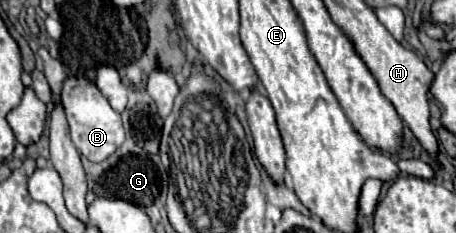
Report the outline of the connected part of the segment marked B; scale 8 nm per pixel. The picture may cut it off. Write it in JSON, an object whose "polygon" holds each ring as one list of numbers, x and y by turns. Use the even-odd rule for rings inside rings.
{"polygon":[[69,76,63,82,61,104,71,126,71,140,89,162,103,162,123,144,125,132,121,124,121,114,109,106,109,100,99,92,99,88,91,80]]}

